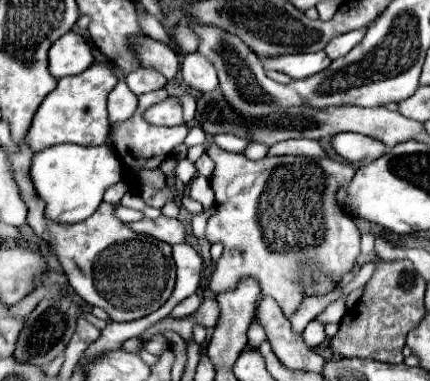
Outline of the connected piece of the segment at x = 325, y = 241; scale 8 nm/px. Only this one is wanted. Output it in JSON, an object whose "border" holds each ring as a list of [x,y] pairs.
{"border":[[[217,144],[209,146],[209,158],[215,162],[215,172],[211,178],[211,188],[215,192],[217,214],[209,218],[205,236],[211,244],[223,244],[223,256],[215,264],[209,280],[209,290],[221,294],[233,290],[237,280],[243,276],[255,278],[261,286],[261,296],[273,298],[283,314],[289,318],[301,304],[303,288],[295,276],[297,266],[307,266],[307,262],[317,262],[323,270],[337,280],[353,268],[359,256],[361,234],[355,218],[343,210],[337,200],[337,192],[347,186],[355,174],[353,164],[343,164],[335,158],[305,158],[305,156],[267,156],[263,160],[249,160],[243,154],[233,154]]]}

